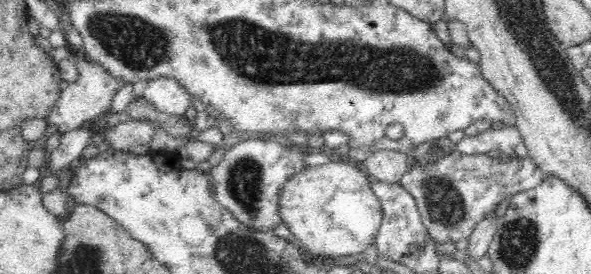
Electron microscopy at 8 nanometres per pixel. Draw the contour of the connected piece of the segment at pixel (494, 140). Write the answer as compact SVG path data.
M505 125L496 130L490 128L473 136L465 135L457 142L456 150L463 154L485 154L489 150L500 150L512 158L523 157L528 152L516 125Z

